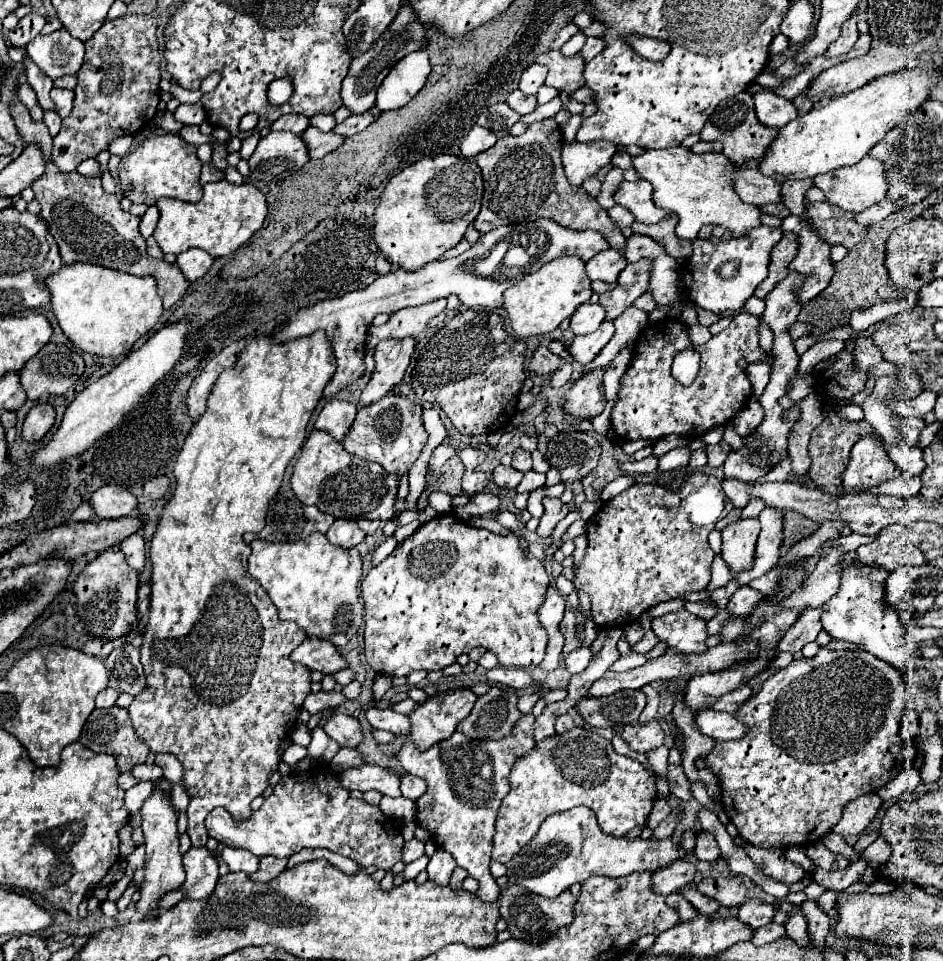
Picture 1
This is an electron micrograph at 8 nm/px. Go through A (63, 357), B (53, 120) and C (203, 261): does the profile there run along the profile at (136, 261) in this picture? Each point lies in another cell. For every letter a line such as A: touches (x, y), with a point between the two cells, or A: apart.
A: apart
B: touches (47, 128)
C: touches (182, 273)

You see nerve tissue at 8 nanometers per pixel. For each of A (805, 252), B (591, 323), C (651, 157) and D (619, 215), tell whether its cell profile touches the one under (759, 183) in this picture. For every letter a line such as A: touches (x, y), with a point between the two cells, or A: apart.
A: apart
B: apart
C: touches (737, 192)
D: apart

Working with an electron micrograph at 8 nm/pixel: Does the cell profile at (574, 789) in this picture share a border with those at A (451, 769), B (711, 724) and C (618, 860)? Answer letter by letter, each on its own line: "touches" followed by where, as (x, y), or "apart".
A: touches (505, 796)
B: apart
C: touches (562, 811)

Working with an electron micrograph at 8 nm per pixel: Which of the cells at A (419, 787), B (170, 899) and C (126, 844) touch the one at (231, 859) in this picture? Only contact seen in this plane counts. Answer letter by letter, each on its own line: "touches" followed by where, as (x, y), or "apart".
A: apart
B: apart
C: apart

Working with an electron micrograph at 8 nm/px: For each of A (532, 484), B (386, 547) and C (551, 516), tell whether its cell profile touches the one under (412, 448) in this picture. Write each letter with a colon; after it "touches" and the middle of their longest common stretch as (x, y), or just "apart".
A: apart
B: apart
C: apart

